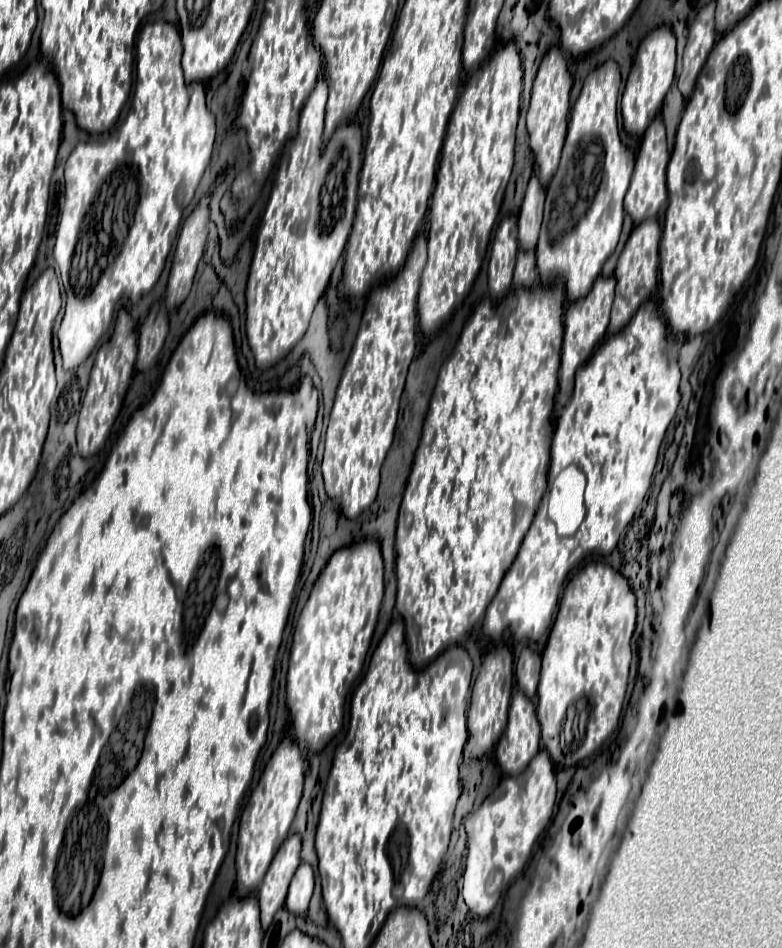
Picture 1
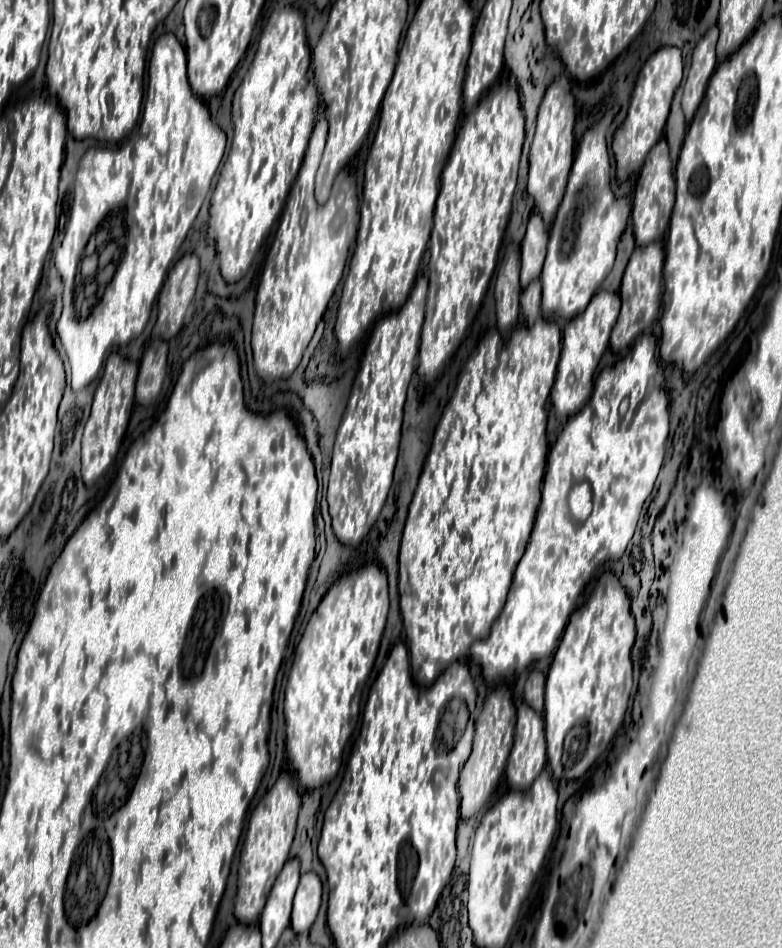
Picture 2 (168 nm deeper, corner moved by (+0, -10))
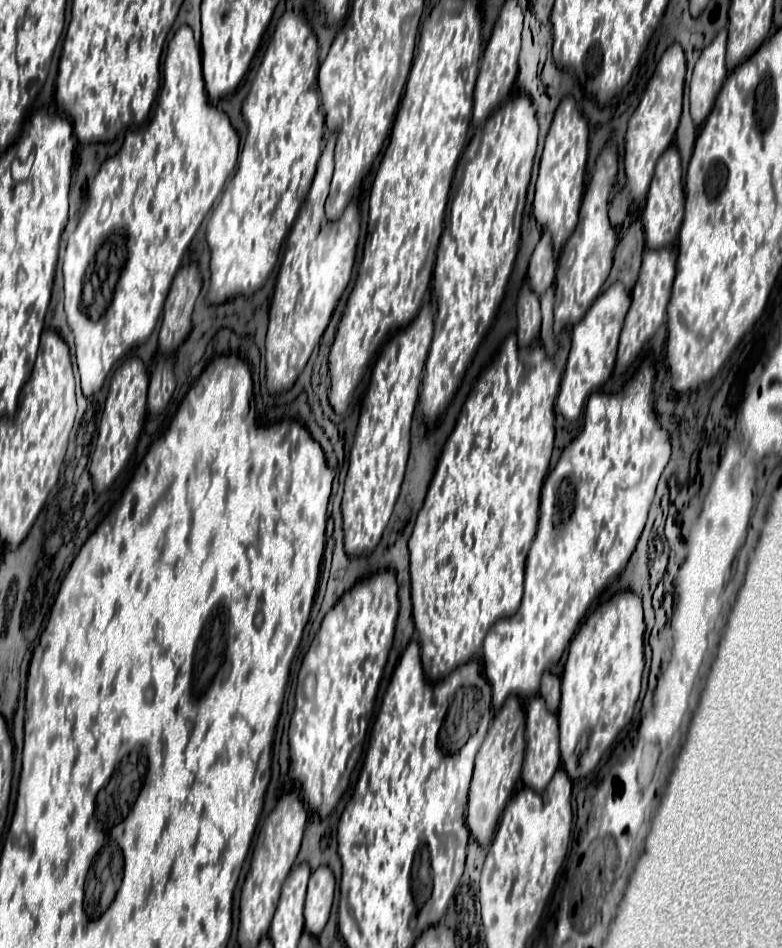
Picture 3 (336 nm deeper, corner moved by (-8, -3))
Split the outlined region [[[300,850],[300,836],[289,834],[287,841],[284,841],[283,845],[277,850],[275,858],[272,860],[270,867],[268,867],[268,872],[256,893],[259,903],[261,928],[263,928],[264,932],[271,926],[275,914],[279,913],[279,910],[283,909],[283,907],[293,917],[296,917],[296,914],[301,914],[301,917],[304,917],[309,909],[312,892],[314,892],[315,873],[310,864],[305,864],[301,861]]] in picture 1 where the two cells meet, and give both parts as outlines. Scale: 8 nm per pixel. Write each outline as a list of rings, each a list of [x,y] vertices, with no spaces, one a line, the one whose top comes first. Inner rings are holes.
[[[289,834],[275,854],[268,872],[256,893],[261,917],[261,928],[268,930],[275,914],[285,907],[288,890],[301,864],[301,839],[297,834]]]
[[[301,862],[298,865],[285,900],[285,908],[293,917],[296,917],[296,914],[301,914],[301,917],[304,917],[309,909],[315,886],[314,875],[314,869],[310,864]]]

